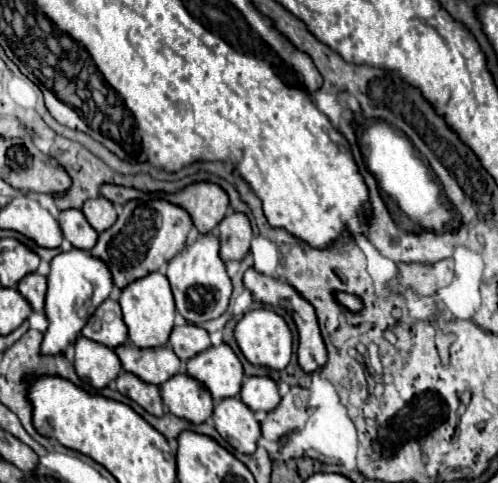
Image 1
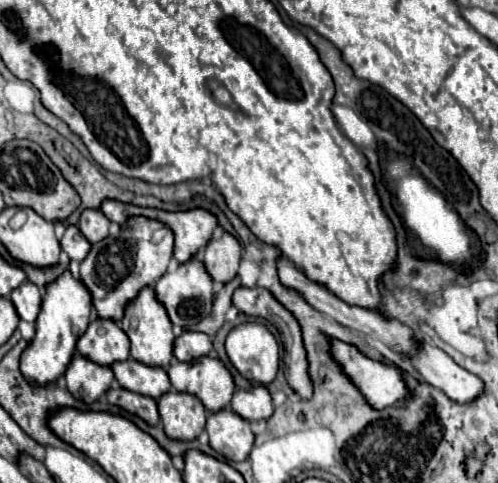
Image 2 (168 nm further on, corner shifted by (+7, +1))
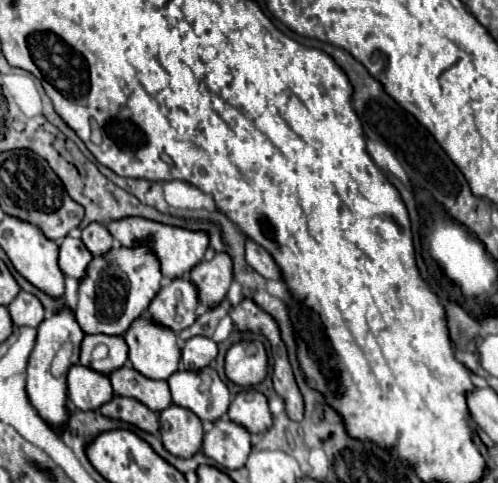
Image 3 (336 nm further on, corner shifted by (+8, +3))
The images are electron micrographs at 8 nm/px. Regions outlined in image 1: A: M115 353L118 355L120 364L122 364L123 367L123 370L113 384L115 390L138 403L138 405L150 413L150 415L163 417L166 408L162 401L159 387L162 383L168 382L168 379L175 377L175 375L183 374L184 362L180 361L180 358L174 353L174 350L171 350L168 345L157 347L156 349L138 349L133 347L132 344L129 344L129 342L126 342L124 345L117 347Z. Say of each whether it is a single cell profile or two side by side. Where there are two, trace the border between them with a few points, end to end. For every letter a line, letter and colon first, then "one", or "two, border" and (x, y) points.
A: two, border (123, 370), (134, 374), (143, 382), (158, 387)

